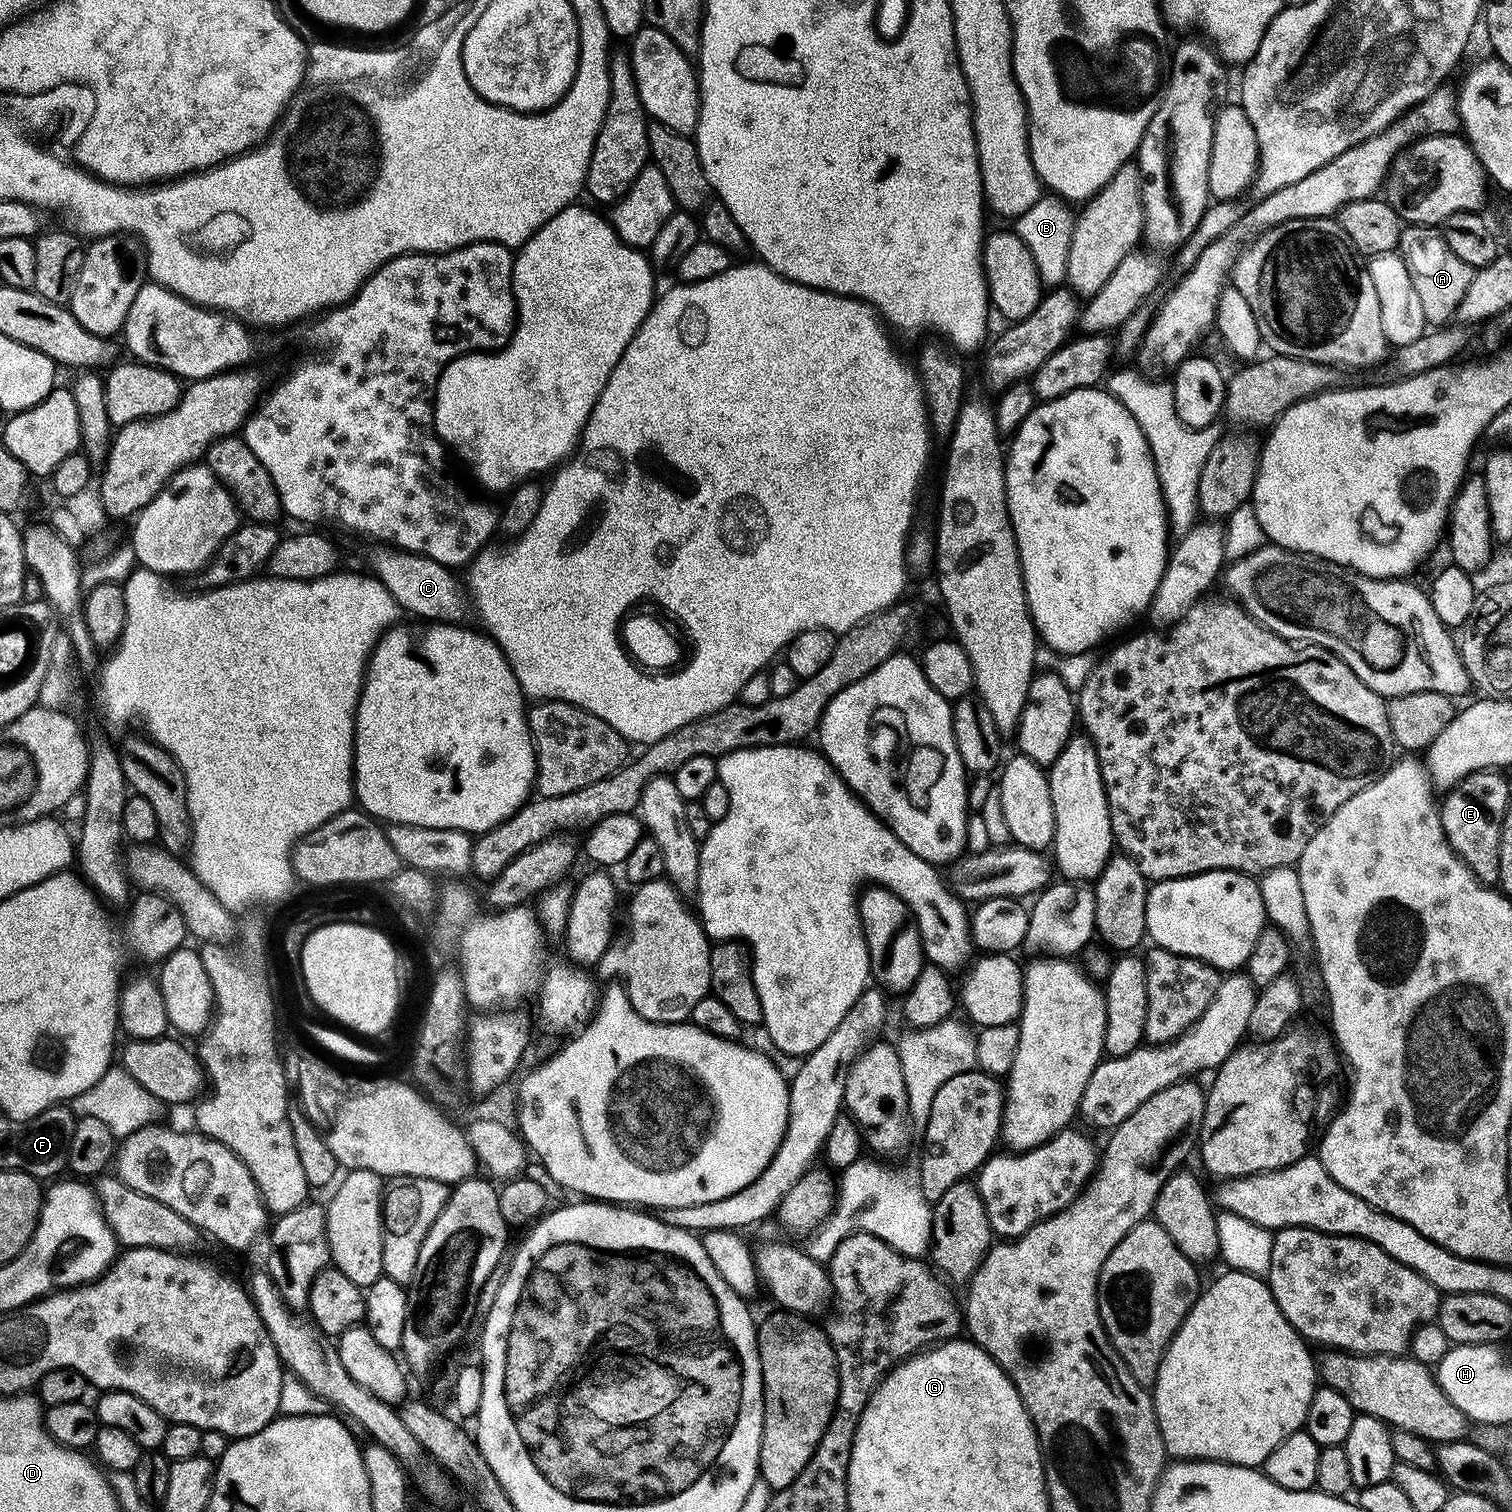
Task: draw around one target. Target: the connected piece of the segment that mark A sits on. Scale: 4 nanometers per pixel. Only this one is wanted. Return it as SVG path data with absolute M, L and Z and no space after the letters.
M1432 226L1405 227L1400 233L1398 248L1406 262L1406 270L1410 270L1410 282L1414 282L1414 290L1422 302L1422 314L1425 321L1432 326L1447 325L1449 320L1455 317L1456 308L1462 302L1462 298L1470 286L1474 269L1450 250L1450 246L1447 245L1443 235Z

